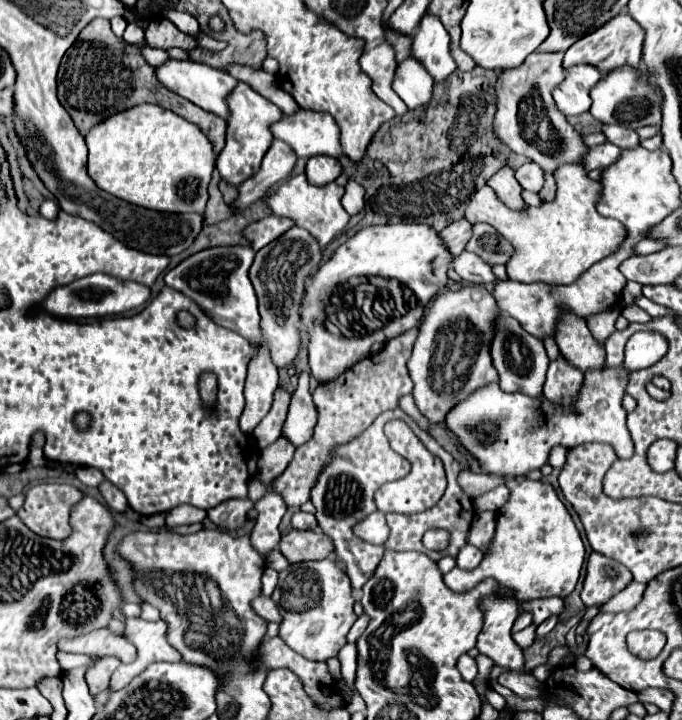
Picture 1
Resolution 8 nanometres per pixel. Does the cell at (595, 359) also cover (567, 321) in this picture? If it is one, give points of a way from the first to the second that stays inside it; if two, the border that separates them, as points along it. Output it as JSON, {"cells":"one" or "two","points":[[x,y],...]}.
{"cells":"one","points":[[582,351]]}

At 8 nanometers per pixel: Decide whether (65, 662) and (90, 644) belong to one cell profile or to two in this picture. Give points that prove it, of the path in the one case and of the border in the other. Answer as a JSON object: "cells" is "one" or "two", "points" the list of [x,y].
{"cells":"two","points":[[59,651],[82,653],[90,655],[92,657]]}

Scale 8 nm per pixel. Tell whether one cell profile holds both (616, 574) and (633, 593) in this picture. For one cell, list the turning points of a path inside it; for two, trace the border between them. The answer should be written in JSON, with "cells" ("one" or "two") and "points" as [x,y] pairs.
{"cells":"two","points":[[600,606],[609,602],[618,592],[627,588],[633,581]]}

